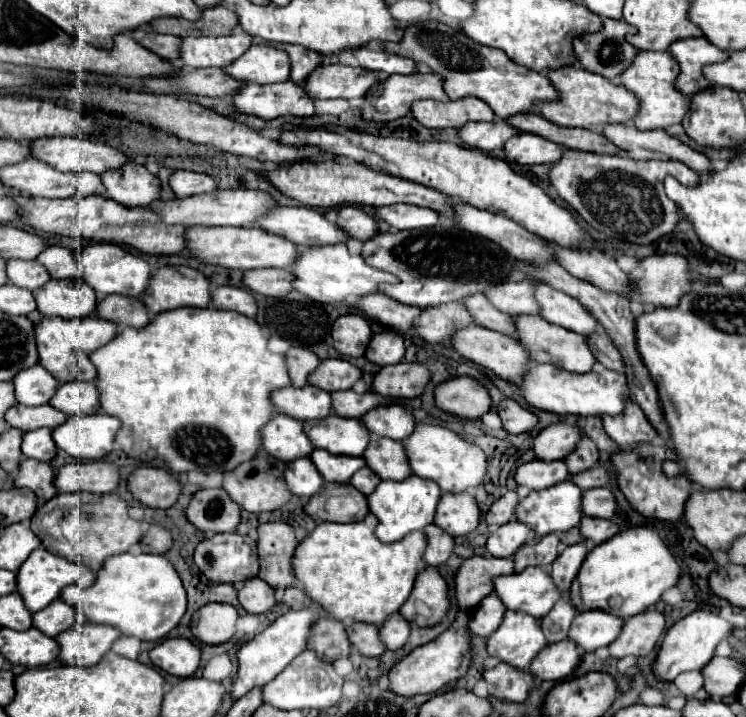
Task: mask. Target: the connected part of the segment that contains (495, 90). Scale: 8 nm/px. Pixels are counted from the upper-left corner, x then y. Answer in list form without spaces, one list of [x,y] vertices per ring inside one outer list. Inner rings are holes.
[[[426,21],[410,25],[404,29],[404,39],[400,43],[382,43],[382,47],[394,51],[396,55],[410,57],[416,63],[430,65],[434,73],[440,73],[444,77],[444,89],[450,99],[456,101],[462,97],[478,97],[488,103],[500,119],[512,117],[514,113],[528,113],[534,109],[536,103],[556,101],[560,97],[546,75],[526,69],[508,59],[506,53],[480,45],[466,33],[442,23]]]

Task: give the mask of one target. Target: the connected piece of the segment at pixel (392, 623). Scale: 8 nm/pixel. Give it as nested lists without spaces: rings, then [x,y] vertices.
[[[394,613],[394,617],[388,617],[386,625],[378,627],[378,631],[380,631],[380,639],[386,645],[386,649],[396,651],[396,649],[400,649],[408,641],[410,625],[408,625],[408,621],[400,613]]]

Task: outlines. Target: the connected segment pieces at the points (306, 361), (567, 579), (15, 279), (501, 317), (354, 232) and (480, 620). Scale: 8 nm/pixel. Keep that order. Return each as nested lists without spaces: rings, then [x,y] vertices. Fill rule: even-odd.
[[[290,347],[286,353],[286,367],[288,367],[288,375],[294,387],[304,387],[308,385],[308,375],[320,365],[320,359],[308,351],[308,349],[300,349],[300,347]]]
[[[576,543],[572,547],[566,547],[558,557],[556,561],[550,565],[550,575],[554,577],[554,583],[560,587],[560,589],[570,589],[570,583],[574,581],[574,577],[578,575],[578,569],[586,557],[586,547],[584,543]]]
[[[22,259],[6,261],[6,275],[8,275],[8,281],[12,281],[16,287],[30,289],[30,291],[50,281],[48,271],[42,269],[38,261],[22,261]]]
[[[474,293],[474,297],[468,297],[462,303],[466,305],[466,309],[470,309],[470,315],[474,317],[474,323],[478,323],[486,329],[500,331],[500,333],[506,333],[506,335],[510,333],[512,337],[516,337],[512,317],[494,309],[494,305],[490,305],[490,301],[482,293]]]
[[[342,205],[342,207],[328,209],[324,217],[332,221],[334,225],[338,225],[340,229],[346,229],[346,233],[350,233],[350,239],[356,239],[356,241],[366,241],[376,233],[374,217],[366,215],[362,209],[354,205]]]
[[[490,593],[486,599],[480,601],[478,609],[470,615],[470,619],[468,619],[468,633],[470,635],[478,635],[478,637],[492,635],[498,629],[504,611],[506,611],[506,607],[498,599],[498,595]]]

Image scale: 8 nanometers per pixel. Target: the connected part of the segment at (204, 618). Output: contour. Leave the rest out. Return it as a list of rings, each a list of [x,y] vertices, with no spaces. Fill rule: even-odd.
[[[208,603],[200,607],[190,621],[194,637],[206,645],[220,645],[236,633],[238,613],[228,603]]]

